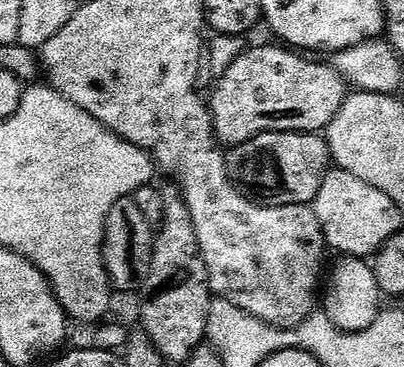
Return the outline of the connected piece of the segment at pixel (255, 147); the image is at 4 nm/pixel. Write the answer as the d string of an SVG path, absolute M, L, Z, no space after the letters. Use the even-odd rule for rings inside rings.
M266 131L260 137L252 137L252 141L244 141L239 147L229 148L226 168L230 171L230 178L239 188L257 202L271 207L301 203L310 205L320 193L320 185L324 185L324 177L332 170L332 158L327 140L321 134L304 131Z

